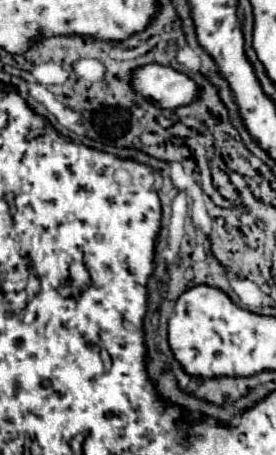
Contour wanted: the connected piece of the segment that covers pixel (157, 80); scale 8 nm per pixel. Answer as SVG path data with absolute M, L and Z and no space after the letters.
M147 64L133 72L133 88L159 108L179 108L197 100L199 86L179 70Z

